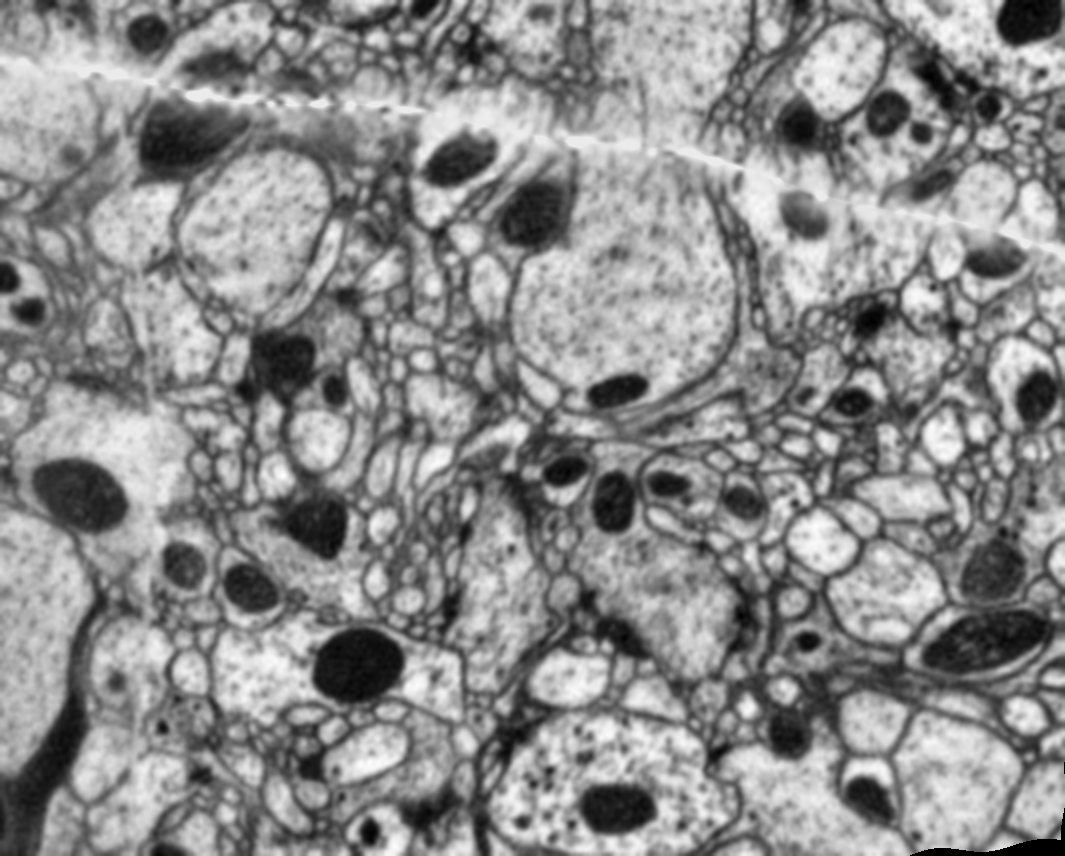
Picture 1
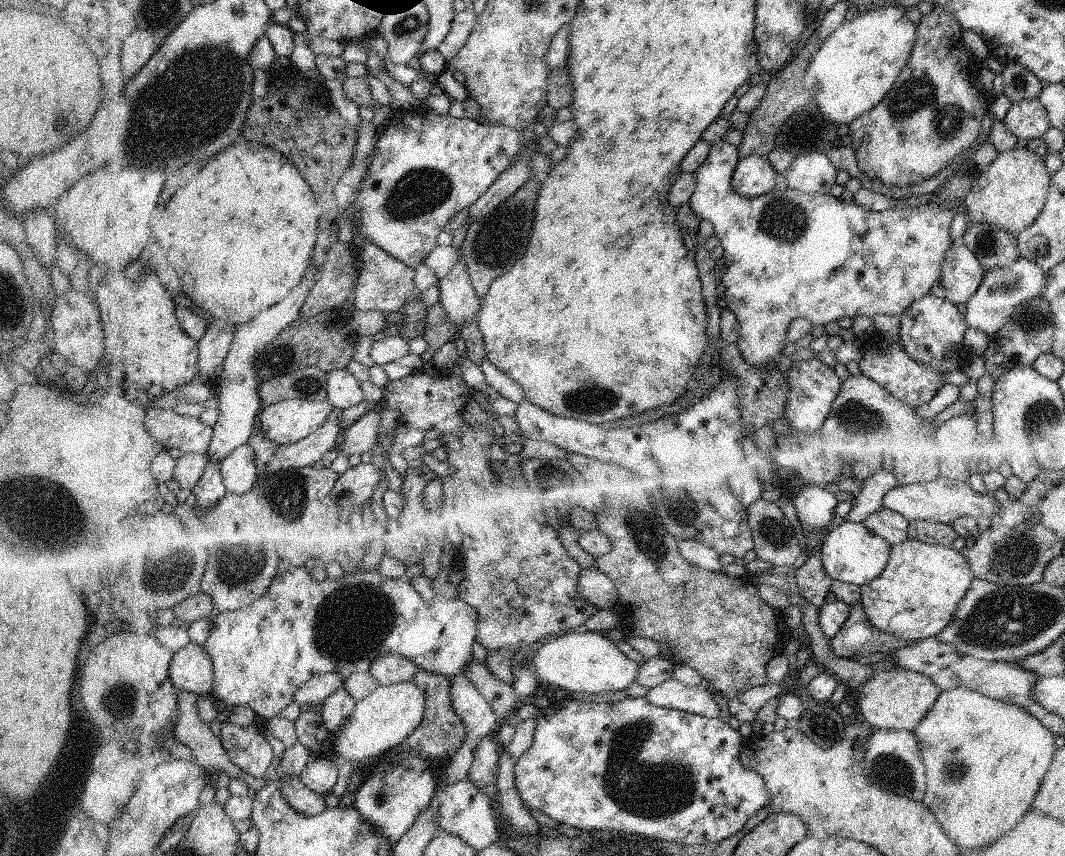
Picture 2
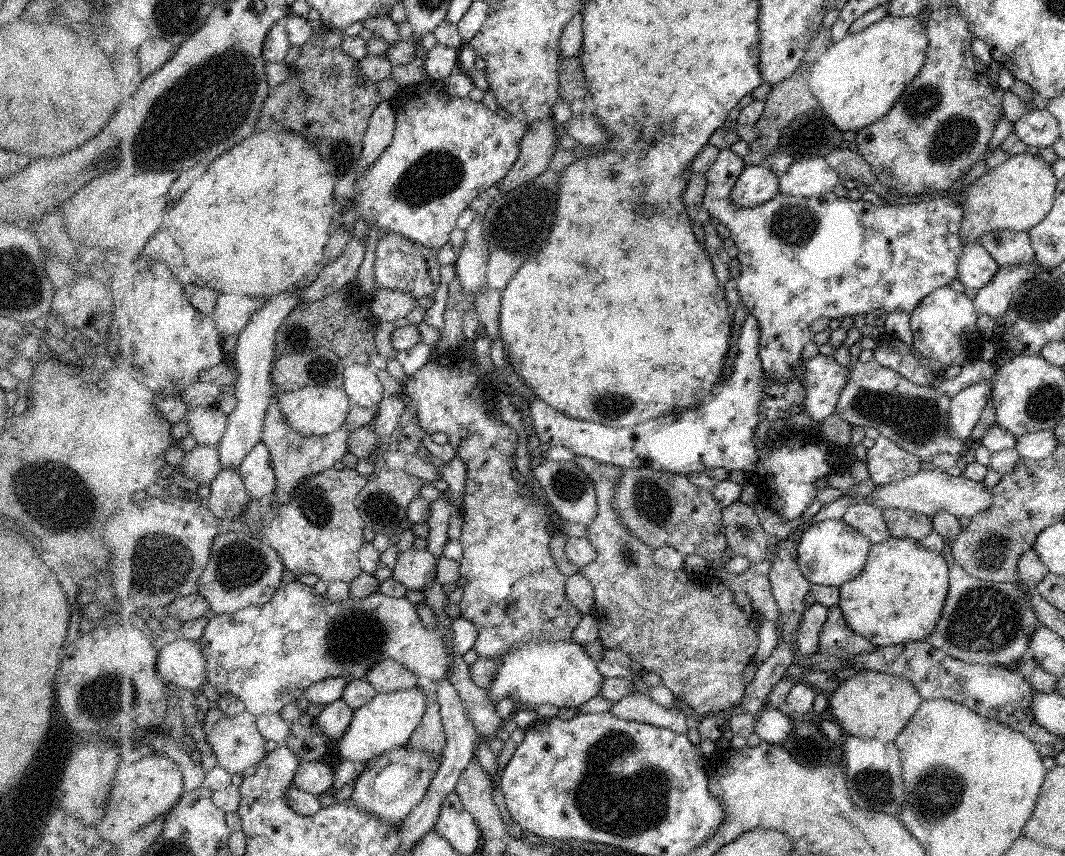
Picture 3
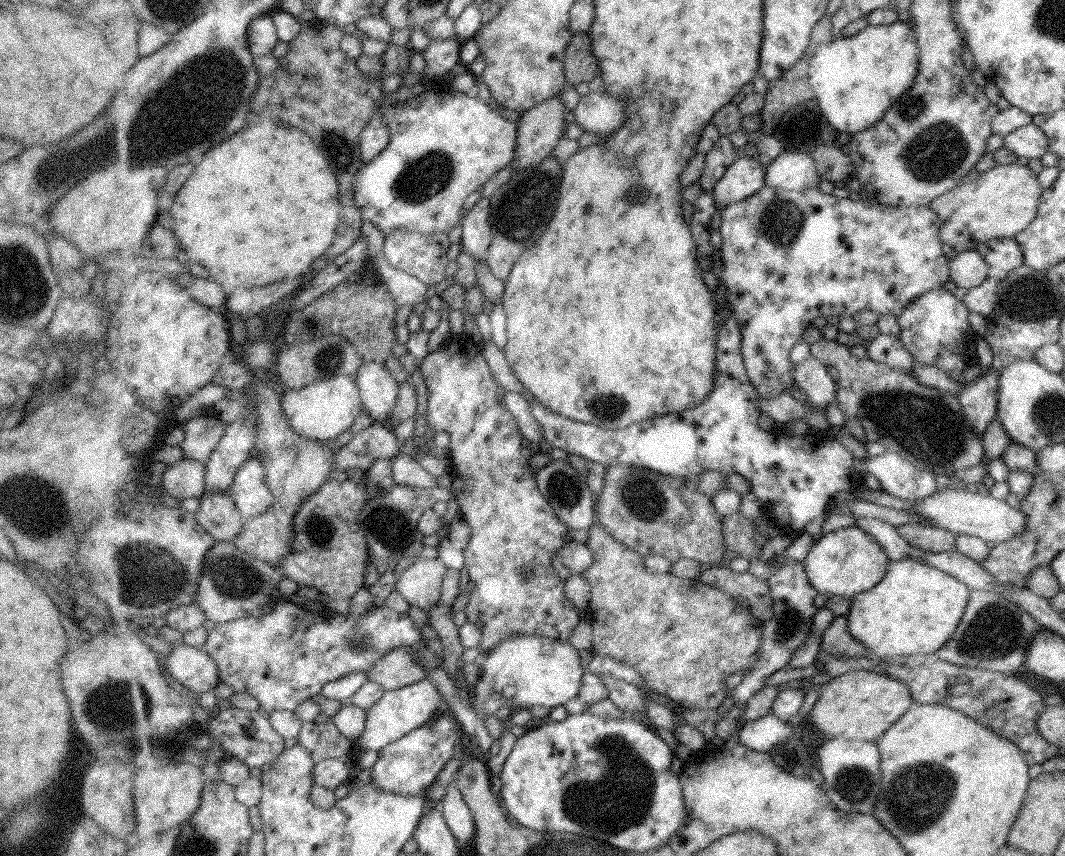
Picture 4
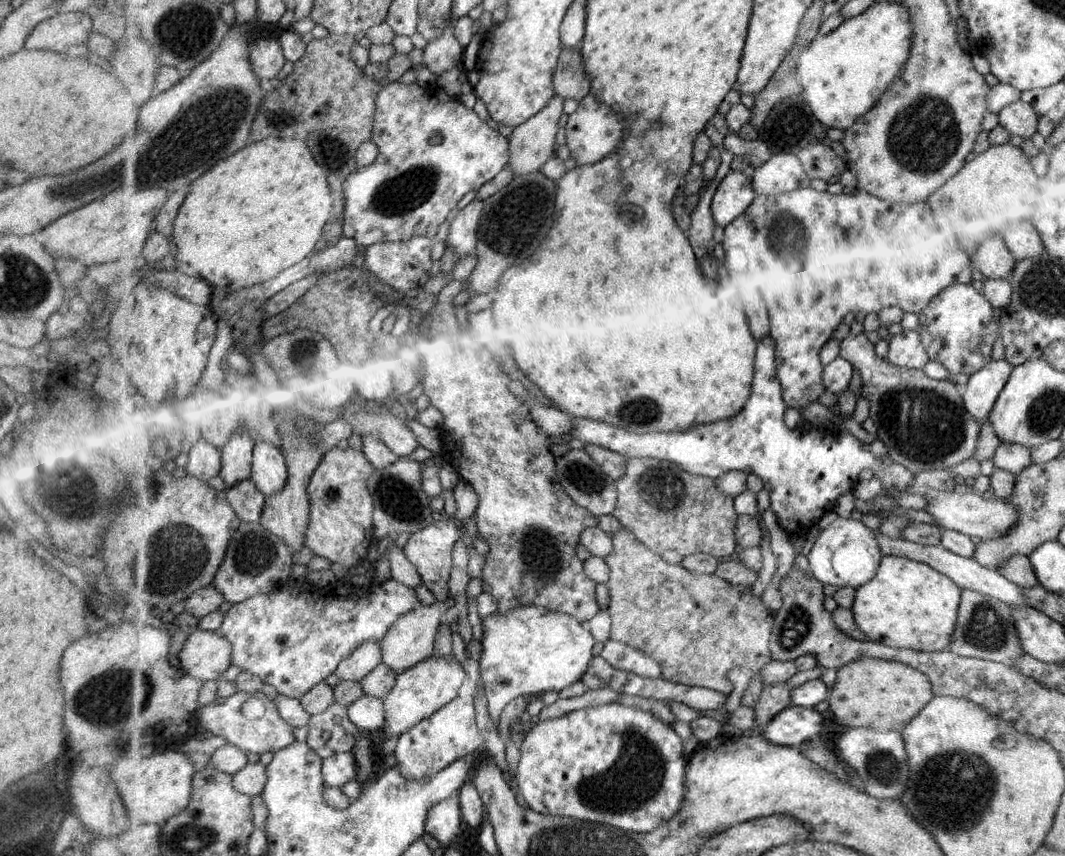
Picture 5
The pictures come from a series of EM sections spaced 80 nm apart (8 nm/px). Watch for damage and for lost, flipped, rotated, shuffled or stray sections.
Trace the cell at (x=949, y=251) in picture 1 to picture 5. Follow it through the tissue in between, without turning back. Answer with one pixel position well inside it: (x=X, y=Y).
(x=995, y=260)

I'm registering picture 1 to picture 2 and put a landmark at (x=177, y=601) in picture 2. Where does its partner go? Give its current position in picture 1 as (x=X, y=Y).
(x=189, y=600)

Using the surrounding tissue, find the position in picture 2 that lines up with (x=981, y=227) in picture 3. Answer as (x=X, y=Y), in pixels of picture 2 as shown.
(x=972, y=229)

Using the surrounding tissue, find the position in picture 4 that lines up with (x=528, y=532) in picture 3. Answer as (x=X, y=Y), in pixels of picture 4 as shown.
(x=528, y=541)

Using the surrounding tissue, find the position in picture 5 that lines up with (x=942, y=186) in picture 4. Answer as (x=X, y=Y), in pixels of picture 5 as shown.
(x=936, y=174)

